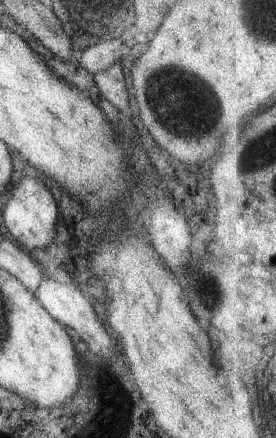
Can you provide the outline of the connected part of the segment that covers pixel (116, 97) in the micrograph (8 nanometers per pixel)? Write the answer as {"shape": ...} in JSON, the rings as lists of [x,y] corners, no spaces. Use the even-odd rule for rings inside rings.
{"shape":[[[116,62],[103,72],[92,75],[93,80],[100,92],[100,95],[111,102],[117,110],[121,110],[123,114],[129,114],[127,103],[127,90],[123,81],[123,72],[121,71],[121,63]]]}

